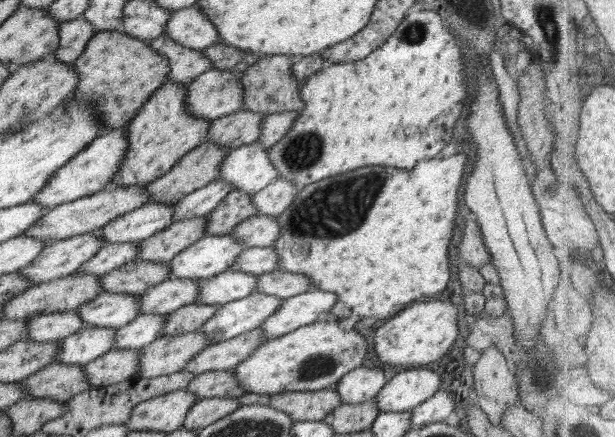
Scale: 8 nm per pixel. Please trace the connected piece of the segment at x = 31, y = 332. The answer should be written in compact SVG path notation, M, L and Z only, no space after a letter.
M75 309L40 315L27 320L26 339L38 343L58 341L84 326Z

